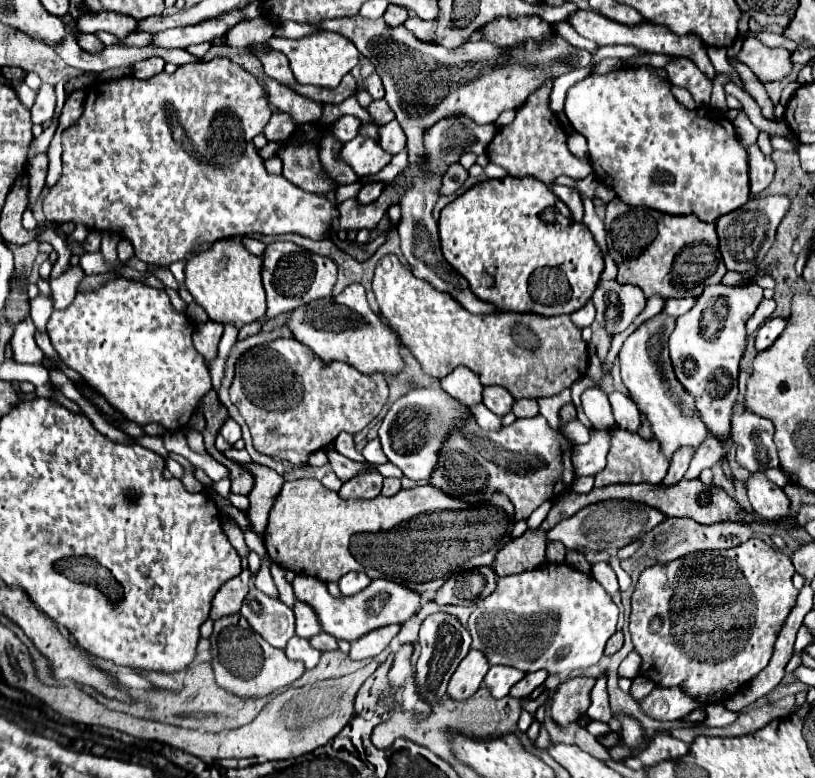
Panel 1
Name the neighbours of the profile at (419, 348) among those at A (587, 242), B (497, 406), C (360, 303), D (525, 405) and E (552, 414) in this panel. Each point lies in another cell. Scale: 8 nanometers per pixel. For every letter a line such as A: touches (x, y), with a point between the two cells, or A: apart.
A: touches (533, 313)
B: touches (502, 387)
C: touches (391, 329)
D: touches (527, 397)
E: touches (553, 395)

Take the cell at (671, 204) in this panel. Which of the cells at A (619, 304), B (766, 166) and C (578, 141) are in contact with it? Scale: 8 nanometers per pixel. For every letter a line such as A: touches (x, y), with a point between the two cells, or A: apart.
A: apart
B: touches (747, 163)
C: touches (579, 133)

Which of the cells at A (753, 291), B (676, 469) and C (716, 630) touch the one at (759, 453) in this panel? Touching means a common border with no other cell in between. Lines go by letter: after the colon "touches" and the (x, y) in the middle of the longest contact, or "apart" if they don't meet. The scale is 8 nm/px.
A: touches (729, 421)
B: apart
C: apart

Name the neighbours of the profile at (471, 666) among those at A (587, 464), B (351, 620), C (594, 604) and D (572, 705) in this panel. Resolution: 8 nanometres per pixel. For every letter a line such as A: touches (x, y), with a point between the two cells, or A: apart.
A: apart
B: apart
C: touches (482, 653)
D: apart

